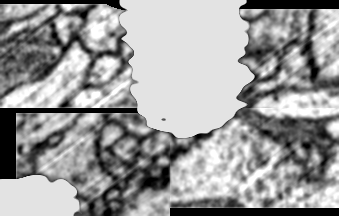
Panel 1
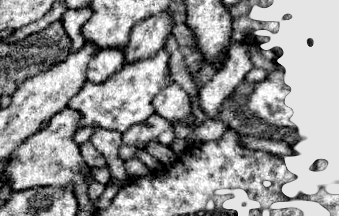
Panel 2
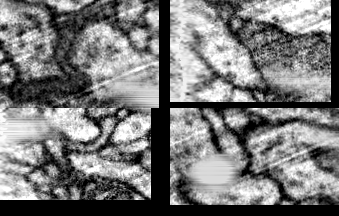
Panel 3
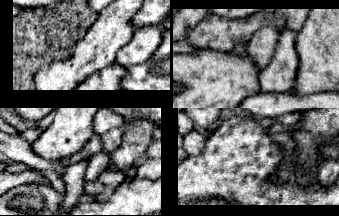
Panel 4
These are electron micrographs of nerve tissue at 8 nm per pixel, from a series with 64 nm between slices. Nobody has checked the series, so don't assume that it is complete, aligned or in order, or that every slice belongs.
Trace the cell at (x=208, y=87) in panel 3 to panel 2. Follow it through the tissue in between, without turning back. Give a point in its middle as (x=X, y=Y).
(x=53, y=156)

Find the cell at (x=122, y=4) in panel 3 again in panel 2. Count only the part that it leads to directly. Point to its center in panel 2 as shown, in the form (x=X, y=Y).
(x=171, y=102)

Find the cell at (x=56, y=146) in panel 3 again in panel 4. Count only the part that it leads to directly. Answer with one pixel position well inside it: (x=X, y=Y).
(x=75, y=175)

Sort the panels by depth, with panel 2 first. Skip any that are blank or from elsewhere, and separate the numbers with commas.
2, 1, 4, 3

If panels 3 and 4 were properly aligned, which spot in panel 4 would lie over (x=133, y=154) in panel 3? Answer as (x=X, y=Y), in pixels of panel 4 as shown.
(x=4, y=164)

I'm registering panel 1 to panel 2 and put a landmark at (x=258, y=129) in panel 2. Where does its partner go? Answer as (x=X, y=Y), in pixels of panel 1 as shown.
(x=261, y=120)

